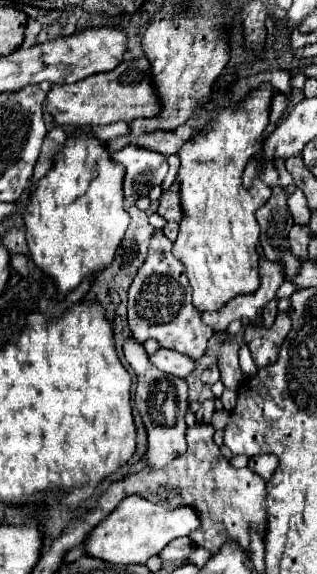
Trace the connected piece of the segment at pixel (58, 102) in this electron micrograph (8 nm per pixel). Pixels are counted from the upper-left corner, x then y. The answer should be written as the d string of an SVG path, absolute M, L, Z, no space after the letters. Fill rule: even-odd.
M142 57L126 59L114 71L90 75L70 85L52 85L46 97L46 109L52 113L52 119L62 127L92 127L154 117L162 111L162 105L158 105L158 95L154 93L154 85L150 85L150 61Z

